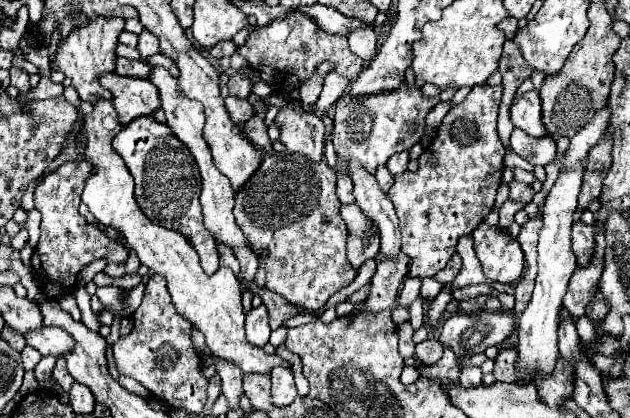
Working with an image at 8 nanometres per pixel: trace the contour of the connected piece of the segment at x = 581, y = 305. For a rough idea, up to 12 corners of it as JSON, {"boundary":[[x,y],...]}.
{"boundary":[[600,201],[589,206],[595,218],[595,256],[577,268],[563,306],[585,316],[603,272],[604,229],[596,220]]}

